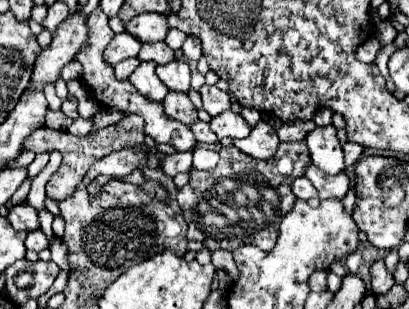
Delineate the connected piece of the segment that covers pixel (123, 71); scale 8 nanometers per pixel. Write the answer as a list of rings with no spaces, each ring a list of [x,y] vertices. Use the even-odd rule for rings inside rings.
[[[128,58],[128,60],[124,60],[124,62],[118,62],[116,66],[114,66],[114,72],[116,72],[116,78],[118,80],[126,80],[136,68],[138,68],[138,64],[140,64],[140,60],[138,58]]]

